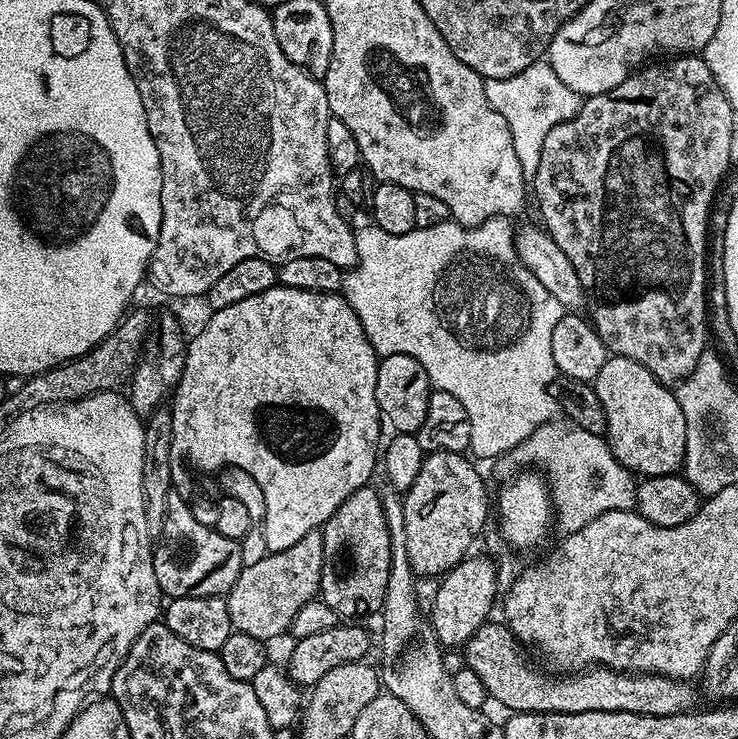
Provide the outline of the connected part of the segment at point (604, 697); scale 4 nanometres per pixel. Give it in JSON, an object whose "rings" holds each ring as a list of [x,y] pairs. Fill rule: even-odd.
{"rings":[[[486,622],[469,638],[463,649],[467,667],[482,678],[489,697],[505,704],[509,713],[517,712],[629,712],[647,716],[673,716],[689,711],[696,700],[696,692],[687,680],[675,680],[669,676],[622,672],[615,668],[589,666],[571,674],[547,676],[526,661],[520,660],[521,649],[507,623]]]}

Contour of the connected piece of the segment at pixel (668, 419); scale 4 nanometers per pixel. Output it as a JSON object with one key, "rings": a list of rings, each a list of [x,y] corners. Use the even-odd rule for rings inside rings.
{"rings":[[[612,354],[598,370],[594,387],[606,418],[608,447],[622,467],[640,478],[681,471],[686,454],[686,418],[669,385],[661,384],[646,366]]]}

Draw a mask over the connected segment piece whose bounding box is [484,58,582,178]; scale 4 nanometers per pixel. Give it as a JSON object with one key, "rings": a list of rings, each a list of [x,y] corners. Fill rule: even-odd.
{"rings":[[[547,59],[536,60],[526,70],[514,74],[510,78],[485,80],[486,98],[502,118],[506,118],[506,126],[510,130],[510,138],[514,142],[514,154],[522,166],[525,177],[535,176],[538,170],[538,158],[542,158],[542,142],[546,142],[546,134],[554,130],[562,122],[574,118],[578,114],[582,97],[548,65]]]}

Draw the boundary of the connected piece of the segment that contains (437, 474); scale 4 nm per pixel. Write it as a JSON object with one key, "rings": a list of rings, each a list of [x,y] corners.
{"rings":[[[429,452],[418,478],[414,478],[414,486],[403,493],[406,554],[410,554],[408,564],[417,577],[443,577],[473,551],[472,543],[488,520],[488,492],[475,466],[459,452]]]}

